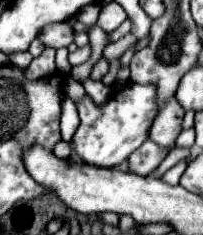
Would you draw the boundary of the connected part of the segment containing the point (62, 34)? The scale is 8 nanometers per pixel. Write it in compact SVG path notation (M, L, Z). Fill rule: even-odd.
M65 22L63 24L49 24L39 32L37 38L41 40L43 46L57 50L57 48L69 46L73 42L73 28Z

